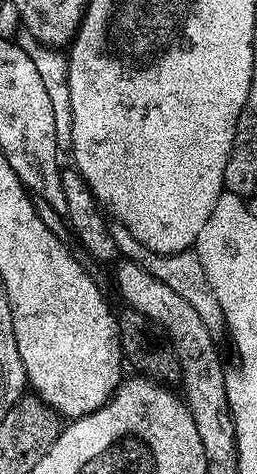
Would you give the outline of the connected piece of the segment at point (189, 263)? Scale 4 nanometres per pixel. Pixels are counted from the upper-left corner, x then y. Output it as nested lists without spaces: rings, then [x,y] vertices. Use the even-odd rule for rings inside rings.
[[[114,221],[110,225],[110,230],[118,255],[122,259],[139,264],[144,271],[150,272],[151,276],[155,276],[157,280],[163,280],[163,284],[167,284],[167,288],[172,288],[178,296],[183,296],[183,300],[187,300],[187,304],[191,304],[191,308],[195,308],[195,313],[202,318],[203,324],[207,324],[207,332],[211,332],[213,338],[220,339],[222,337],[221,334],[225,330],[225,317],[219,308],[219,300],[215,300],[215,292],[211,292],[211,284],[207,284],[207,276],[203,272],[202,262],[194,249],[190,248],[170,255],[159,254],[135,240],[135,236],[132,236],[121,222]]]

